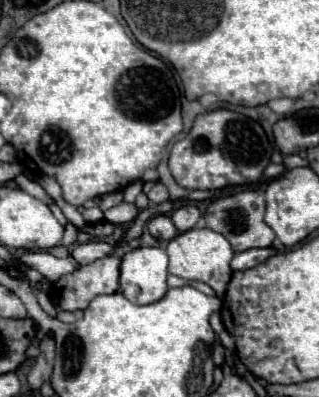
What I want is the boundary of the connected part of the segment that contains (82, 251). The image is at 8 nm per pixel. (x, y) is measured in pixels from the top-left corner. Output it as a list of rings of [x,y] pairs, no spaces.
[[[90,240],[86,244],[80,244],[74,250],[74,258],[78,264],[90,264],[98,258],[104,258],[112,252],[112,246],[108,242],[100,242],[100,240]]]

